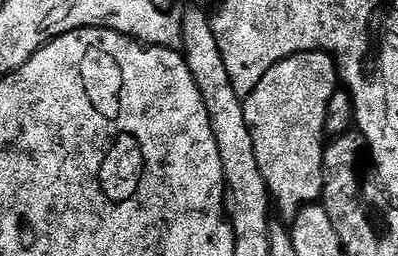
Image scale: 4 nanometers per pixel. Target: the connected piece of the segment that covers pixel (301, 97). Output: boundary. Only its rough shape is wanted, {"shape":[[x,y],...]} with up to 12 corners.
{"shape":[[327,51],[269,69],[245,121],[272,204],[293,221],[323,194]]}

